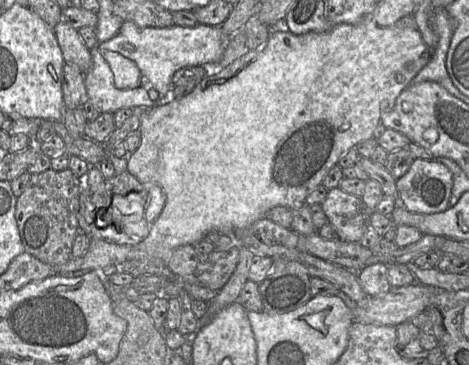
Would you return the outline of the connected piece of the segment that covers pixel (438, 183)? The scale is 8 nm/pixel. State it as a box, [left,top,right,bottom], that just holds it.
[396,158,452,214]

